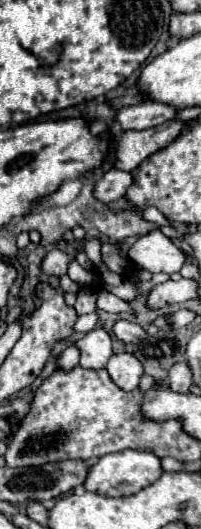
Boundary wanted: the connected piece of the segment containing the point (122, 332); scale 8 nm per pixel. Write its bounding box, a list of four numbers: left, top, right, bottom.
[114,321,148,343]

